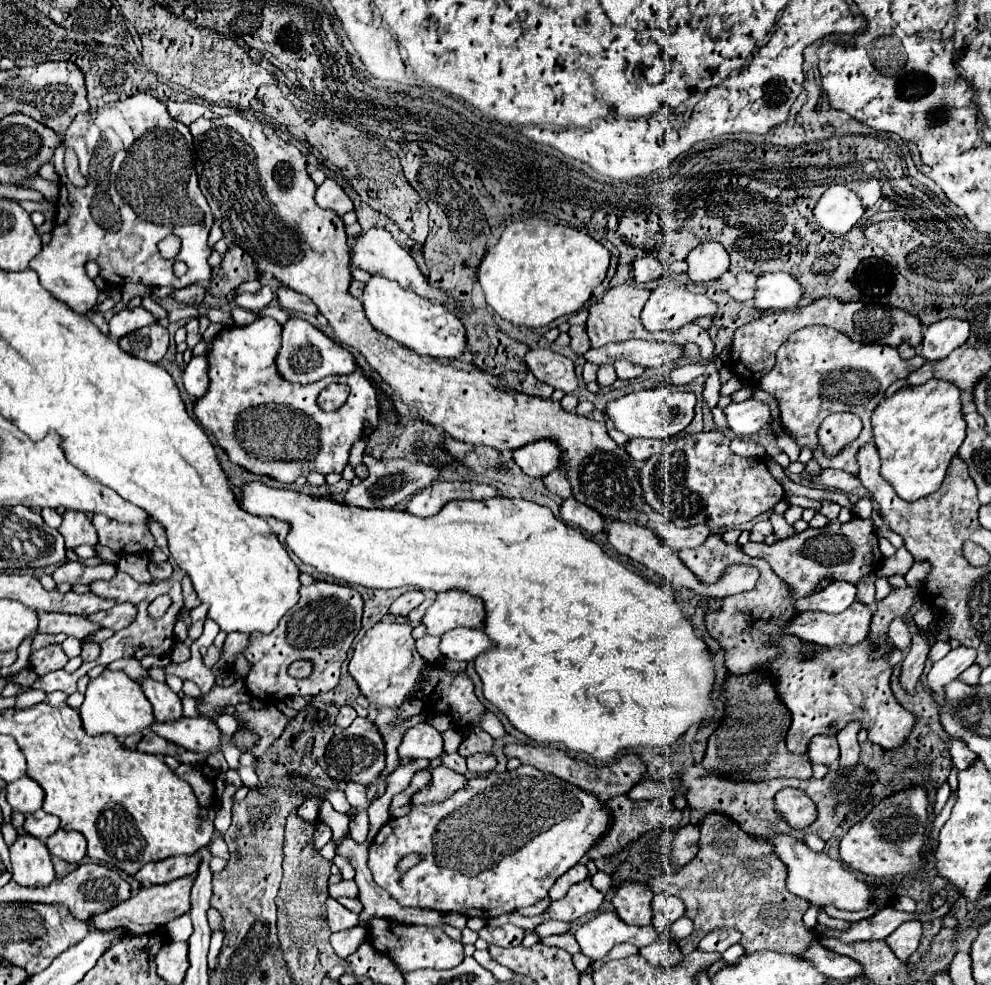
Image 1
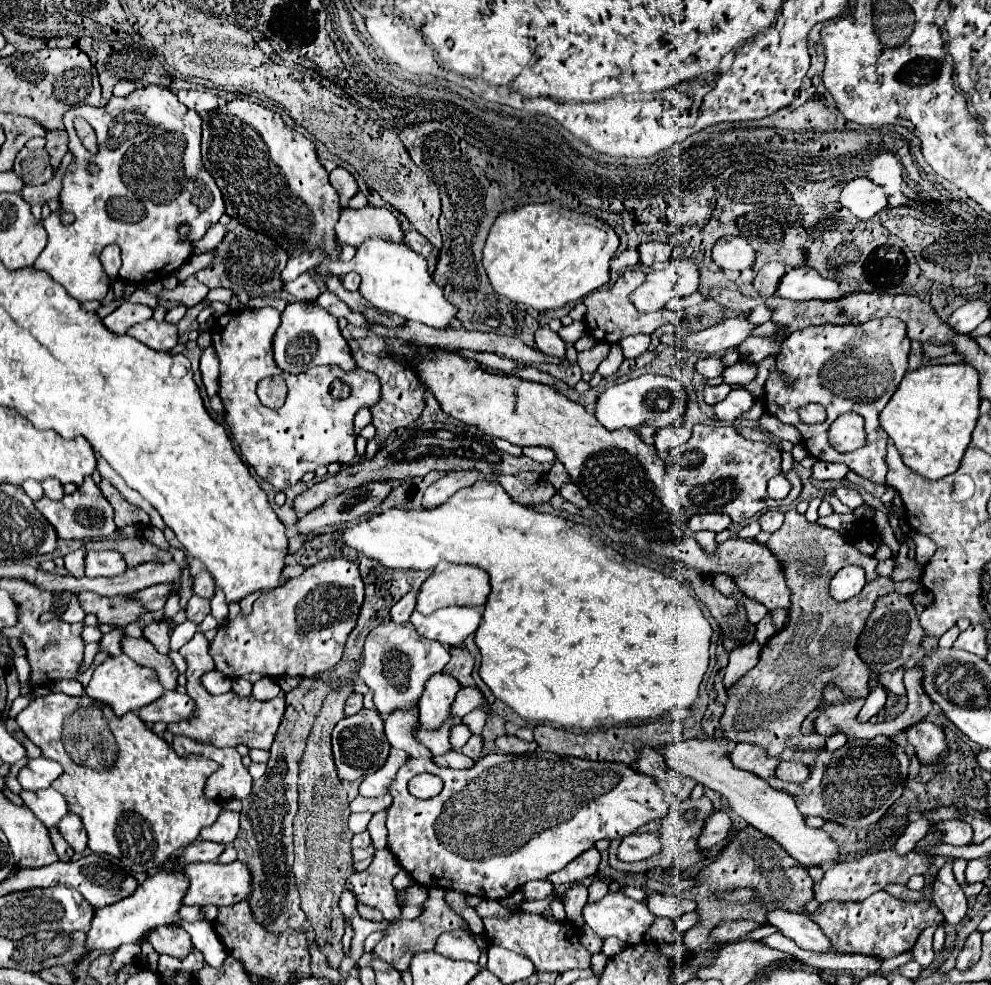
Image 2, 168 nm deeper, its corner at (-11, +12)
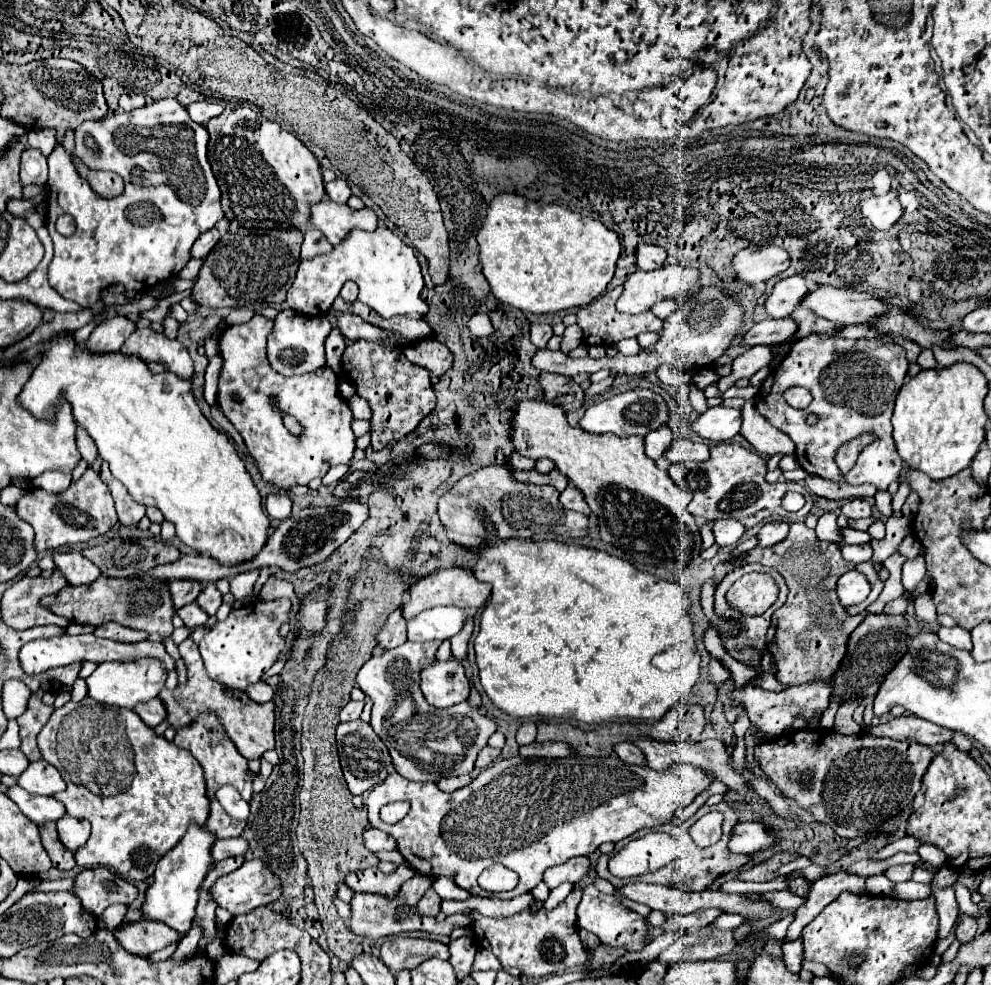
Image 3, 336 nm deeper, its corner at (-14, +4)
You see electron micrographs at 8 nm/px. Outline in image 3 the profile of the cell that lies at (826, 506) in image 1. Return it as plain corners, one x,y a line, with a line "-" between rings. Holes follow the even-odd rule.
851,500
847,502
841,512
847,516
847,518
869,518
871,516
871,504
867,500

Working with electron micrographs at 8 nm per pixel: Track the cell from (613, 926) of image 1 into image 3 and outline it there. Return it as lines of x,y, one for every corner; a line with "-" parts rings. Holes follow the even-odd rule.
595,886
583,888
583,900
577,908
577,926
593,932
601,940
601,944
607,944
613,948
623,948
627,952
639,952
645,948
647,920
641,914
625,908
619,896
605,896

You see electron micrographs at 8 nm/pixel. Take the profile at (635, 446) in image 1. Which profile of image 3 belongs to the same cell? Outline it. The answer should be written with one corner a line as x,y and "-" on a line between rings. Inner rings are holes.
677,438
669,444
669,448
663,454
663,460
667,460
669,464
675,462
703,462
709,458
709,446
701,444
701,442
693,442
689,438

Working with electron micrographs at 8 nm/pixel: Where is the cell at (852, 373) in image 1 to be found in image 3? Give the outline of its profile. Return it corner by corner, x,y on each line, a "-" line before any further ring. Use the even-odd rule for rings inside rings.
811,334
795,340
783,362
771,370
757,392
755,408
775,428
789,434
789,438
797,444
797,462
809,474
825,476
827,480
845,478
855,486
867,482
877,490
887,490
903,468
903,460
891,440
891,414
907,370
909,362
905,358
905,348
895,344
891,336
845,340
837,336
-
789,386
805,386
811,392
813,402
805,410
791,408
783,400
783,390
-
811,412
819,414
819,422
815,426
805,424
805,418
-
861,434
873,434
875,440
861,450
851,472
843,476
835,462
835,454
843,444
859,438

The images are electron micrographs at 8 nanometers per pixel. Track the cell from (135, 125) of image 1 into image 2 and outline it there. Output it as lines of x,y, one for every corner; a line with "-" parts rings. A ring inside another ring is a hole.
148,86
142,90
134,90
124,98
112,96
110,102
102,108
78,106
68,110
64,114
64,126
70,138
68,148
76,156
76,162
68,166
64,172
58,200
60,210
72,212
76,216
76,222
64,226
54,212
50,214
50,218
44,222
44,228
48,232
48,244
36,258
34,270
46,272
50,278
62,284
72,298
84,302
84,300
102,300
108,292
108,276
100,264
100,252
108,244
120,246
122,252
120,278
124,282
148,284
176,272
184,262
188,262
190,254
194,254
190,242
200,240
204,232
212,224
216,224
218,218
224,214
222,192
216,186
214,178
206,172
200,158
200,124
202,124
200,116
194,110
180,104
178,98
164,86
-
76,116
82,116
94,128
100,148
96,156
90,154
76,136
72,124
-
90,164
98,166
96,174
88,172
-
180,224
188,224
192,228
192,236
188,236
186,240
180,240
178,234

